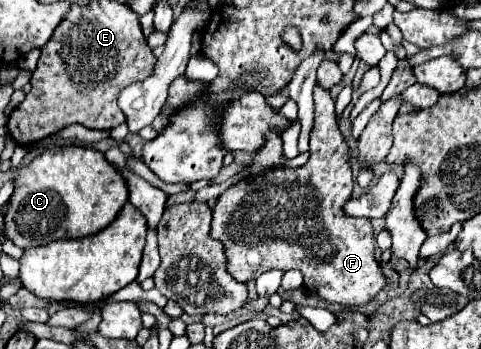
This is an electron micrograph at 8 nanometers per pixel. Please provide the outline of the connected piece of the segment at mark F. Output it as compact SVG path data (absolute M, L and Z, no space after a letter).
M315 86L315 126L311 132L309 162L301 168L273 168L261 176L237 182L235 186L227 188L213 208L211 238L223 244L227 270L237 282L255 280L259 274L273 268L297 268L305 276L305 288L317 298L337 302L343 308L363 306L385 286L385 274L379 274L379 262L375 260L371 222L351 218L343 212L343 204L351 198L351 190L351 154L345 138L337 128L333 98L327 90Z

